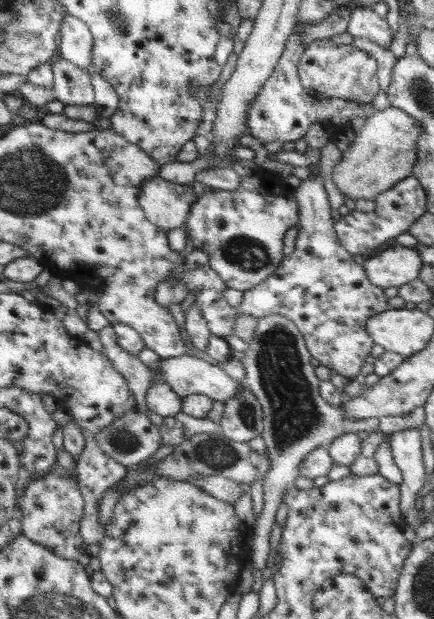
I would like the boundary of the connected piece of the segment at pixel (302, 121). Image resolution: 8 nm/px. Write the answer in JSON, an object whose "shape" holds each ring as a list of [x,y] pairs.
{"shape":[[[296,32],[290,36],[290,40],[286,42],[286,48],[274,68],[274,72],[270,74],[270,78],[262,84],[262,90],[256,94],[254,102],[252,102],[252,110],[246,118],[246,126],[248,126],[248,136],[260,140],[260,142],[292,142],[302,138],[306,134],[306,130],[318,126],[320,130],[324,130],[326,138],[332,142],[334,136],[354,130],[352,122],[354,120],[362,120],[362,124],[376,112],[372,108],[372,102],[362,102],[362,100],[352,100],[352,98],[338,98],[338,96],[330,96],[330,98],[314,98],[310,94],[306,94],[306,90],[300,86],[296,68],[298,68],[298,58],[302,54],[302,46],[300,46],[300,38],[296,36]]]}

